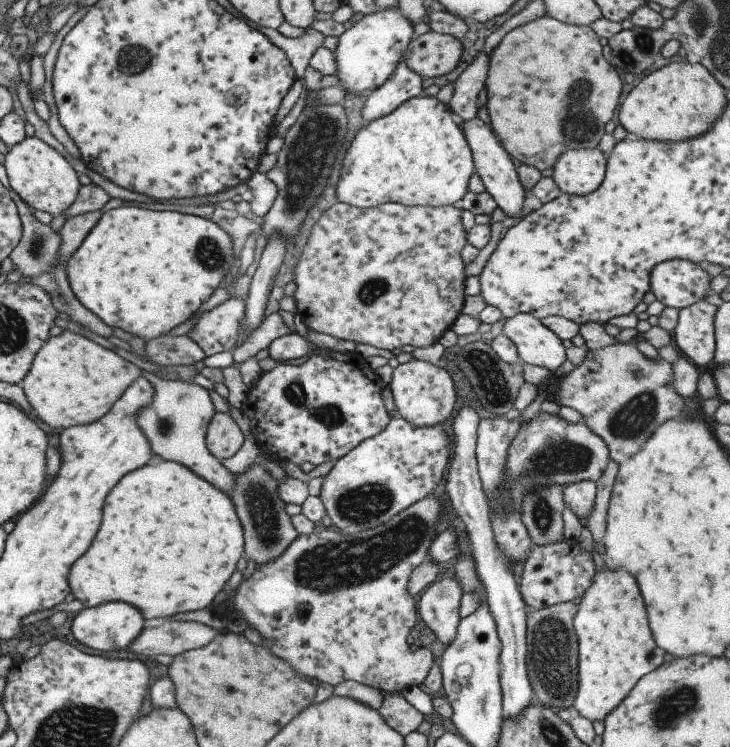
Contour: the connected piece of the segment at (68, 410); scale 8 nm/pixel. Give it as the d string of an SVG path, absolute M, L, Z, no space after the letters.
M63 329L57 336L47 337L43 342L43 346L37 350L32 360L29 372L21 379L19 385L32 414L45 424L47 431L59 432L67 427L91 424L99 420L121 398L121 394L131 386L131 383L142 375L146 373L135 364L121 358L119 354L87 340L81 334Z

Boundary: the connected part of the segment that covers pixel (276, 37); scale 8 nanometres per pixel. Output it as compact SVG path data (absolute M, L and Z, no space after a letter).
M309 28L297 38L288 39L281 36L276 30L261 30L265 36L271 36L271 42L281 49L287 56L291 66L298 72L301 72L308 66L310 55L323 44L323 34Z

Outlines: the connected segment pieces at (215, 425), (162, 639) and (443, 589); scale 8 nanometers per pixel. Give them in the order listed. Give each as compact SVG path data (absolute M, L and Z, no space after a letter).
M216 412L209 420L209 426L204 436L207 452L223 462L231 458L243 444L241 430L228 414Z
M166 621L155 627L143 627L140 634L125 648L137 656L159 656L193 650L205 646L219 630L195 621Z
M439 577L419 596L417 611L439 643L451 644L458 625L461 586L457 578Z

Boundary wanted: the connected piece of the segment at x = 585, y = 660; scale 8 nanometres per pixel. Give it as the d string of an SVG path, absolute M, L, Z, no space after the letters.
M621 568L594 570L591 584L583 592L573 616L573 628L578 646L578 678L571 711L589 722L604 721L637 681L663 662L663 652L649 634L645 608L633 576Z

